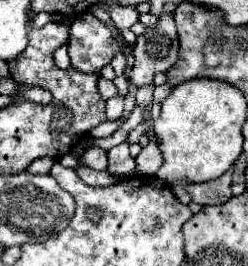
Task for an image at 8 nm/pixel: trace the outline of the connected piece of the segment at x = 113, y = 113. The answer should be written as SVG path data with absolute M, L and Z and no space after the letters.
M121 93L107 99L105 103L107 103L107 119L109 121L115 121L115 119L119 119L123 115L123 95Z

